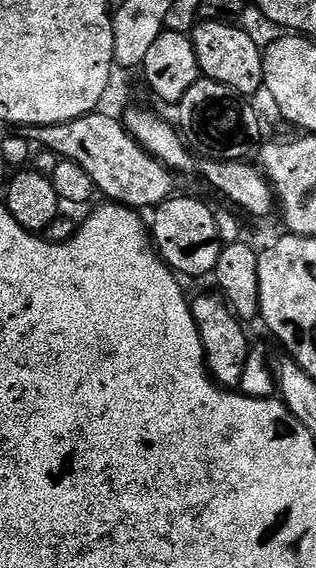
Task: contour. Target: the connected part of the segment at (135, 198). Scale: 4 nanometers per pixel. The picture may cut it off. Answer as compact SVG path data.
M92 113L73 121L65 121L48 127L25 127L21 133L32 144L57 153L60 159L77 161L89 177L93 177L95 190L110 202L122 203L132 209L154 209L176 194L176 176L161 161L157 161L111 115Z

